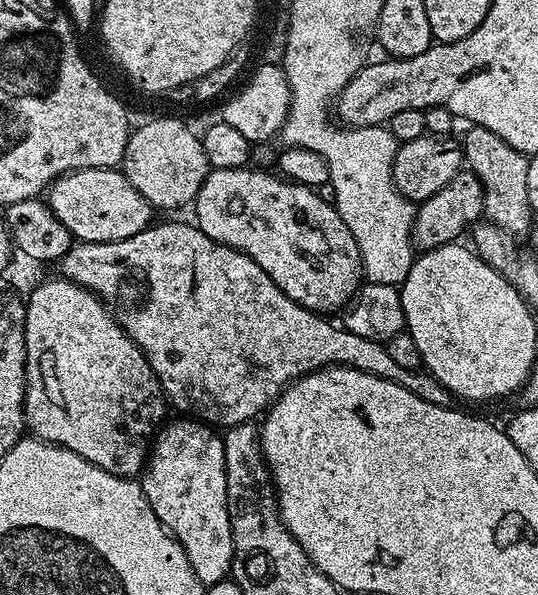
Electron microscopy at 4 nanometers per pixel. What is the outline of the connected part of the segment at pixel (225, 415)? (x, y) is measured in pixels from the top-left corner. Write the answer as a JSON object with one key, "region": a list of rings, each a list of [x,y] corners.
{"region":[[[165,221],[162,225],[156,225],[139,231],[139,235],[131,235],[131,239],[119,239],[107,243],[77,241],[65,252],[65,256],[59,262],[59,268],[65,272],[62,273],[64,280],[73,281],[85,289],[90,289],[105,304],[106,309],[119,323],[119,327],[123,327],[125,334],[143,351],[147,363],[151,363],[151,371],[155,371],[168,404],[172,408],[174,405],[181,412],[178,414],[203,421],[210,427],[244,425],[260,418],[292,381],[297,381],[299,378],[307,376],[308,373],[314,373],[317,369],[324,369],[327,365],[351,365],[359,371],[367,371],[367,375],[379,375],[379,379],[399,383],[399,387],[407,387],[407,391],[419,395],[419,399],[427,399],[427,403],[447,406],[454,404],[455,398],[447,391],[447,387],[443,387],[427,372],[399,367],[399,363],[395,363],[395,359],[391,359],[388,348],[382,342],[375,339],[363,339],[363,335],[355,335],[340,324],[332,325],[329,322],[332,320],[328,316],[313,313],[307,307],[303,307],[287,295],[283,295],[283,291],[271,279],[271,275],[267,275],[267,271],[263,271],[263,267],[259,267],[259,263],[255,263],[246,253],[240,253],[237,249],[212,241],[207,235],[203,235],[203,231],[198,229],[196,224],[190,222],[188,225],[185,221]]]}

